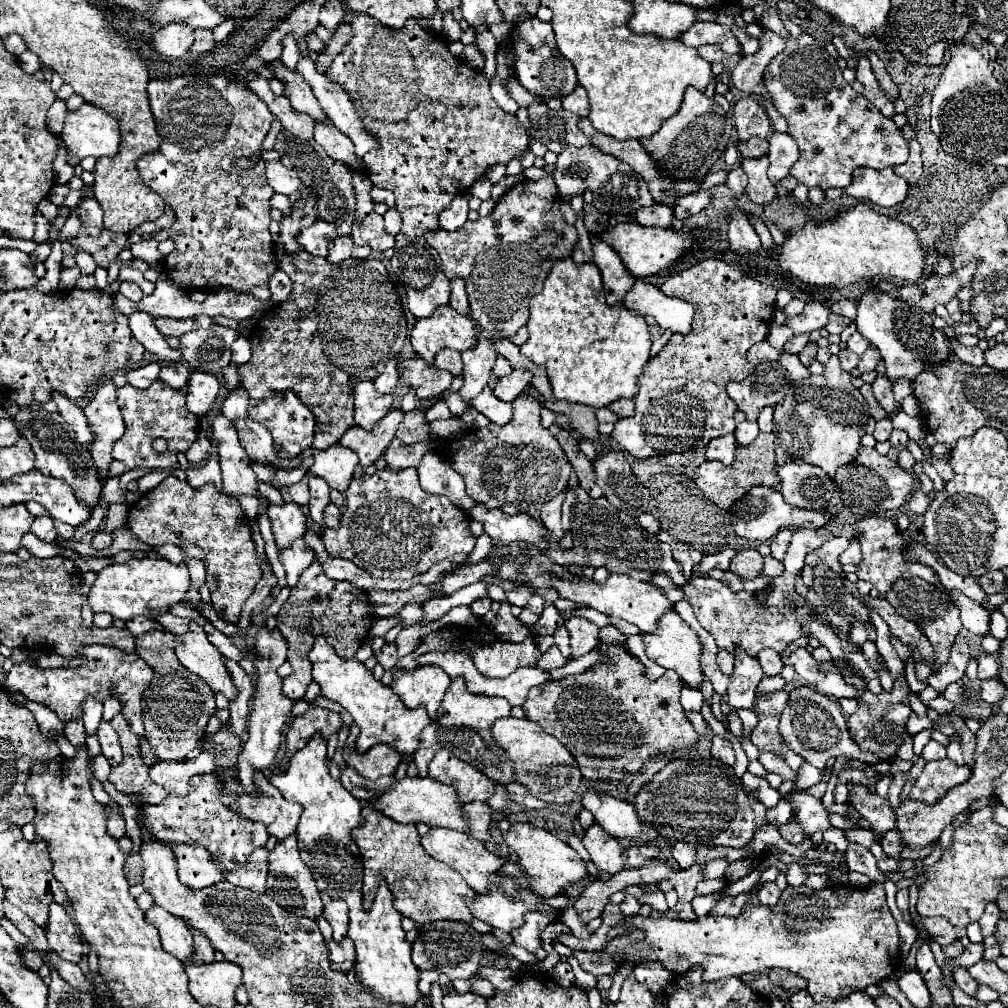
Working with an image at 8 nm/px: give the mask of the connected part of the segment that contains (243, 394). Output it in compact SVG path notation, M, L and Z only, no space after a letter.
M242 381L238 383L238 387L234 391L230 391L230 395L226 397L224 405L222 405L222 415L227 417L232 423L236 421L248 421L248 403L250 403L250 395L246 391L246 387L242 385Z

